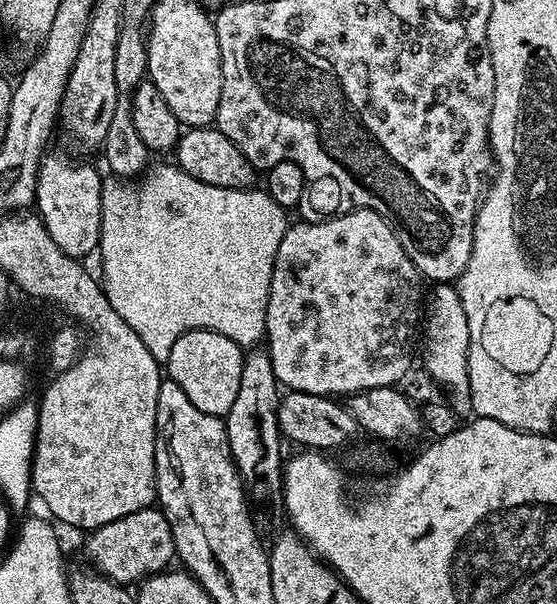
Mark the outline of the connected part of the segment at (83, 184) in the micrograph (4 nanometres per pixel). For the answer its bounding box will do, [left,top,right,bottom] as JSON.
[35,152,102,259]

